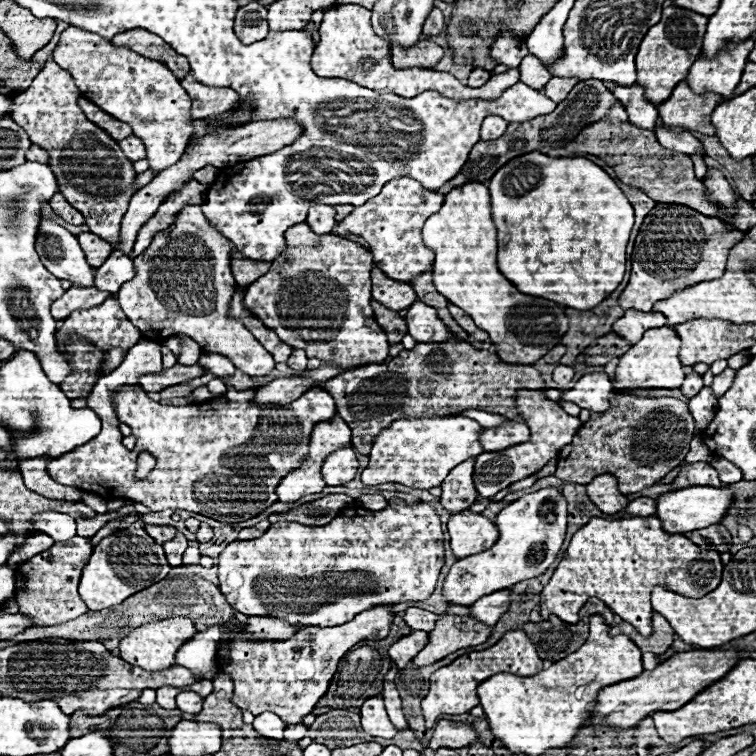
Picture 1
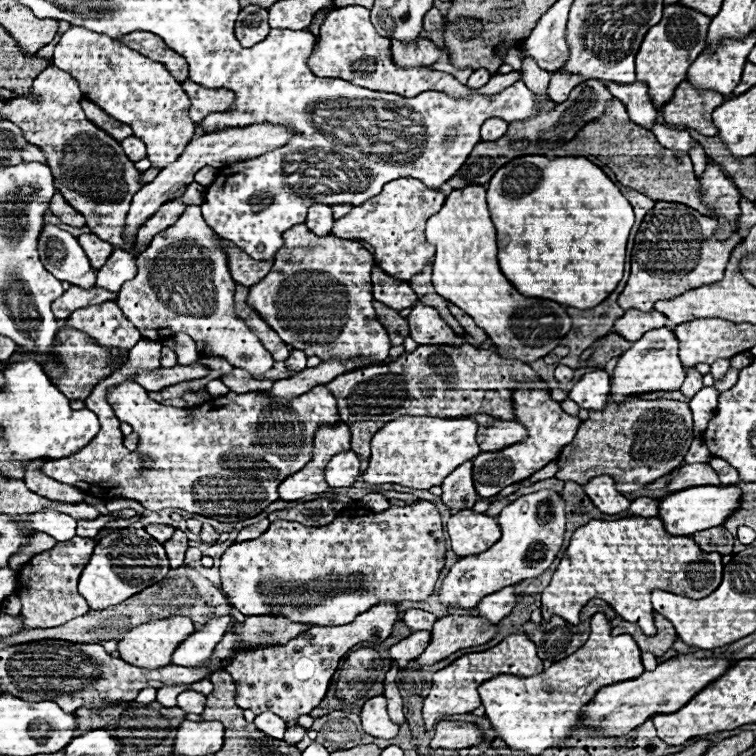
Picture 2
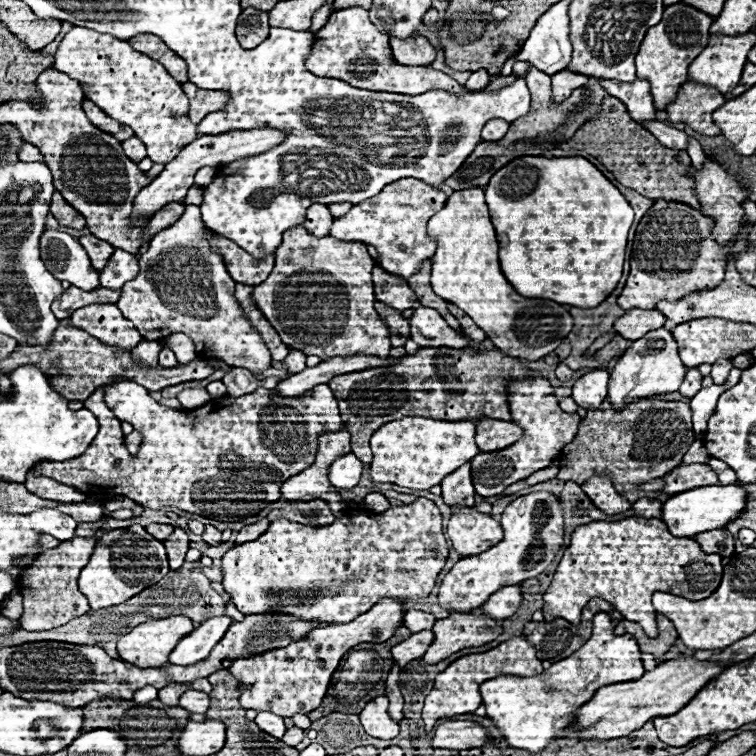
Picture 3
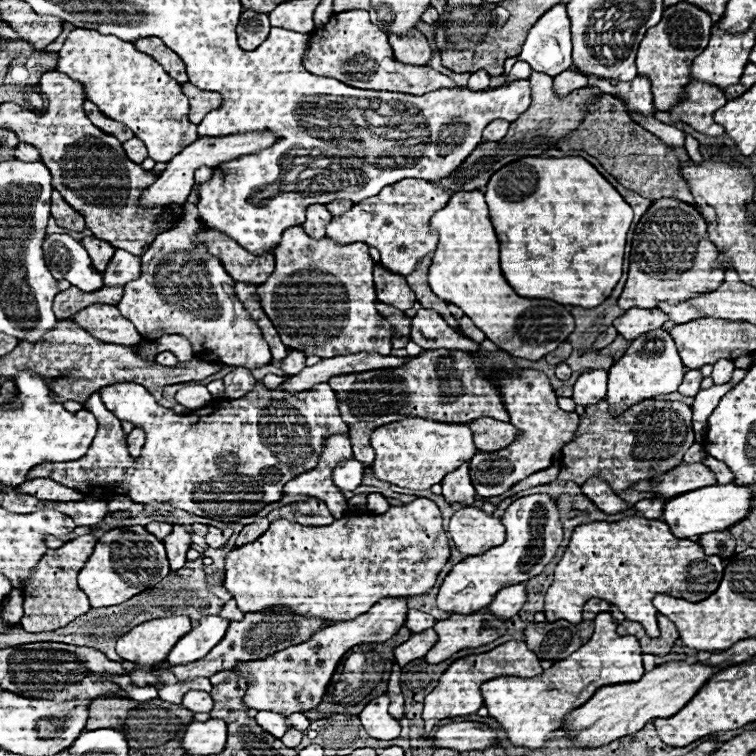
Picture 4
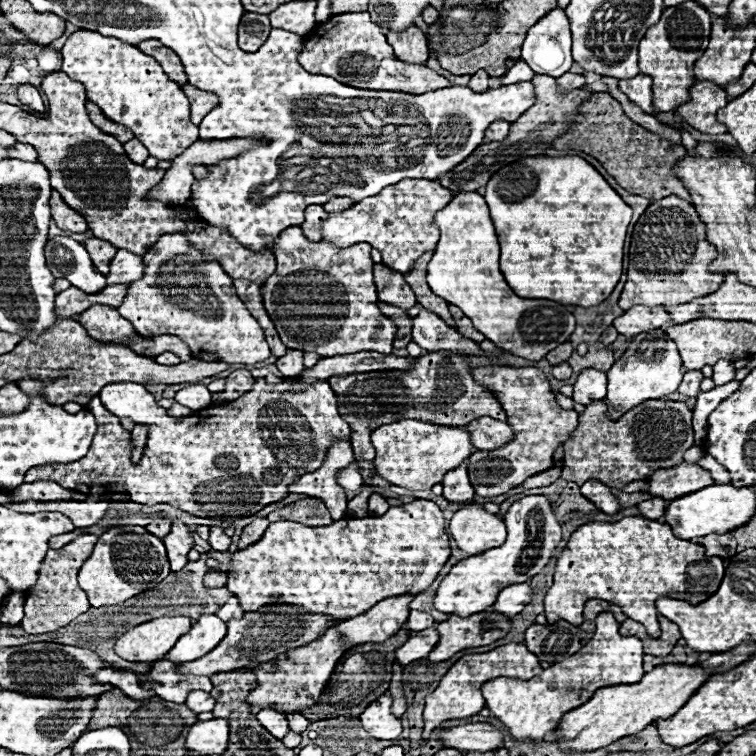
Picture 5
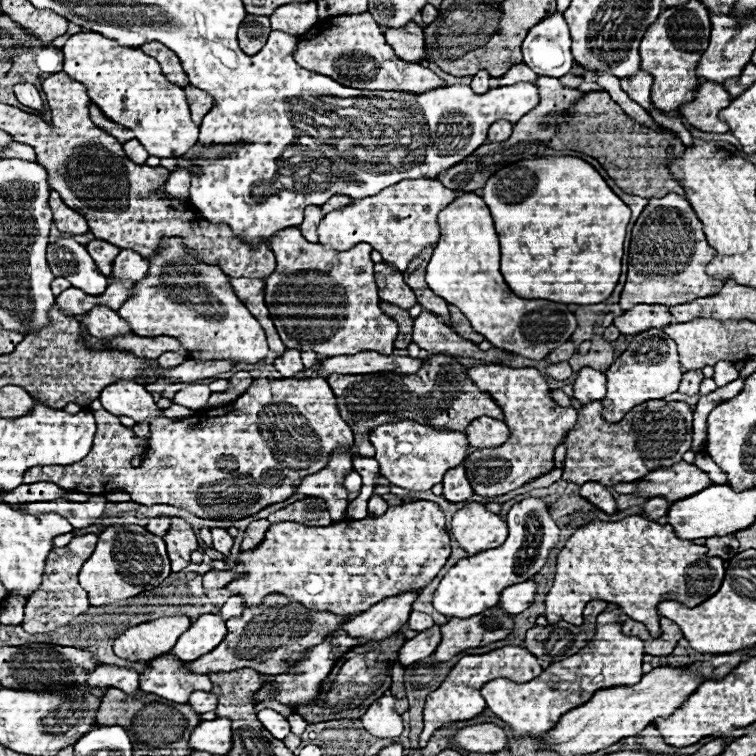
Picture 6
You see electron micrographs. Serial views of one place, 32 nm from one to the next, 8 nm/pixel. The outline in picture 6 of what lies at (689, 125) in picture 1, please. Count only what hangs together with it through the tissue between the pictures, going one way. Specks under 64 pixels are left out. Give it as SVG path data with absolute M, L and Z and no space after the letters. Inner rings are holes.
M702 82L696 92L696 100L684 104L684 108L678 108L678 114L684 116L692 126L696 126L702 132L712 134L726 134L728 124L718 118L718 112L728 106L730 94L722 84L716 82Z

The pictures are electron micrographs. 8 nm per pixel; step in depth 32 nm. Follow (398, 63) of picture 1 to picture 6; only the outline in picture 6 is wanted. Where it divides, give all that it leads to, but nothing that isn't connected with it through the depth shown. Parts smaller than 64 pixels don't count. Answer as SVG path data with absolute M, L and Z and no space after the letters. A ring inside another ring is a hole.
M408 22L404 28L384 28L384 36L398 58L406 62L424 58L424 34L416 22Z

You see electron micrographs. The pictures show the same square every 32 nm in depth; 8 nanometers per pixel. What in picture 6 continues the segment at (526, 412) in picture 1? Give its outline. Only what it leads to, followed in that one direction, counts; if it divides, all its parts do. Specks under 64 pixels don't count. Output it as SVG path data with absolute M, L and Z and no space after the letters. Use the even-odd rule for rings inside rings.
M472 366L468 368L468 378L482 390L486 392L490 398L496 400L496 404L502 408L504 412L504 422L510 428L510 438L508 442L504 442L502 446L496 448L476 448L472 454L468 454L464 458L464 468L466 468L466 476L474 488L476 494L492 498L492 496L502 496L506 492L512 492L520 486L524 486L526 482L548 474L554 468L552 462L552 450L558 446L560 440L566 438L568 430L572 428L572 424L576 424L576 410L572 406L558 406L550 396L550 388L542 376L542 372L538 372L536 368L508 368L508 366Z

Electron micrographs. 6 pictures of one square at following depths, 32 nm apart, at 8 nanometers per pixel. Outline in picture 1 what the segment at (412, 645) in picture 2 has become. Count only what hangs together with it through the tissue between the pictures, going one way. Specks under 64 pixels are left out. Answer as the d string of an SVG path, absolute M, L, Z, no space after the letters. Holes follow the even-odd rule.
M416 630L416 632L400 638L396 644L392 644L390 650L388 650L388 654L390 654L390 658L396 662L396 666L402 670L402 668L406 668L406 664L408 664L410 660L416 658L416 654L418 654L426 644L428 644L428 632Z

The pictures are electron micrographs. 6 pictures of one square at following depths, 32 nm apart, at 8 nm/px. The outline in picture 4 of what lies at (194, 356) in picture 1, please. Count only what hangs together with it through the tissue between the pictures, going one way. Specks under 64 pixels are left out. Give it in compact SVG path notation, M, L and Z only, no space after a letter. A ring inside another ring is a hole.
M178 334L156 338L156 340L154 340L154 344L156 344L156 352L158 352L158 354L160 354L160 352L170 350L172 354L176 354L176 356L178 356L178 360L180 360L180 362L188 362L188 360L192 360L192 358L194 358L190 342L188 342L188 340L184 340L182 336L178 336Z

